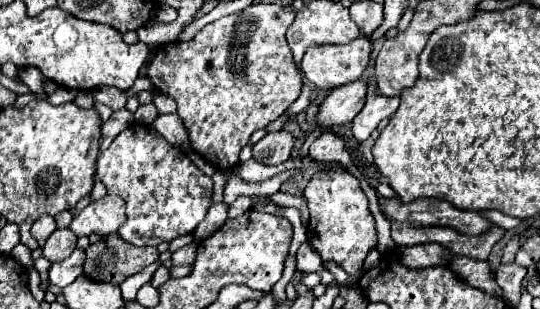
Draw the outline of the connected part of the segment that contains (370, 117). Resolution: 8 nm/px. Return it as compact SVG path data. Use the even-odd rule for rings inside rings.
M369 92L365 108L353 120L353 136L357 142L363 142L379 126L383 118L389 118L399 106L399 98L385 98L375 92Z

